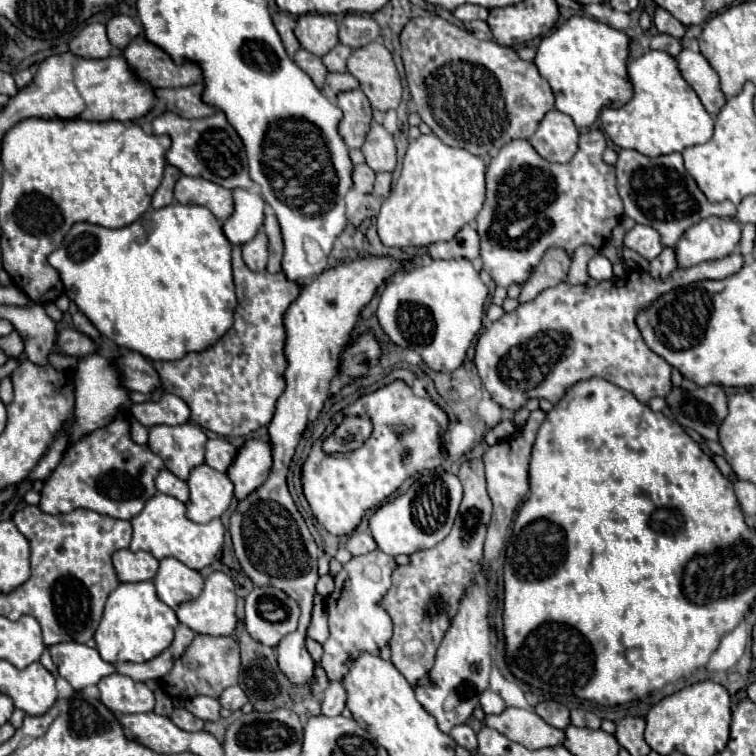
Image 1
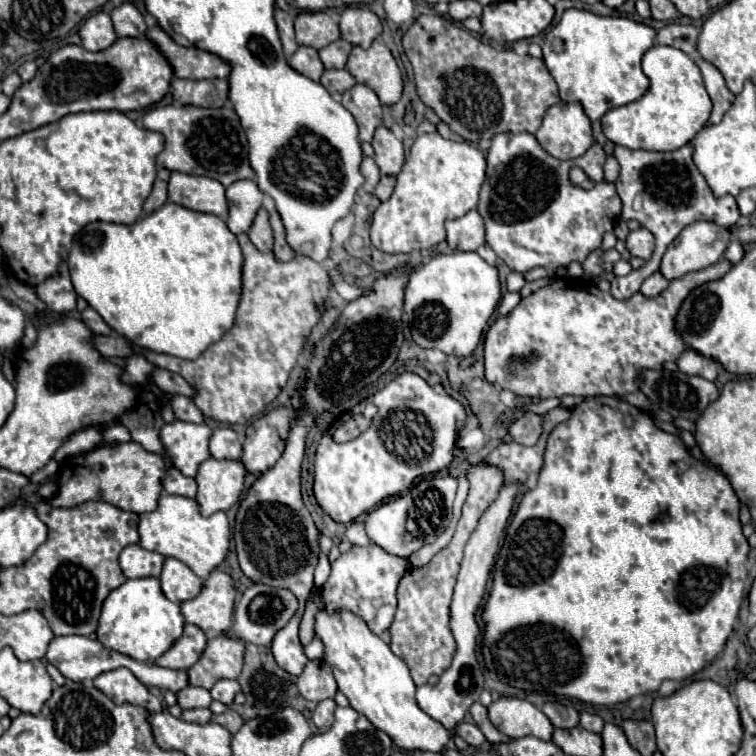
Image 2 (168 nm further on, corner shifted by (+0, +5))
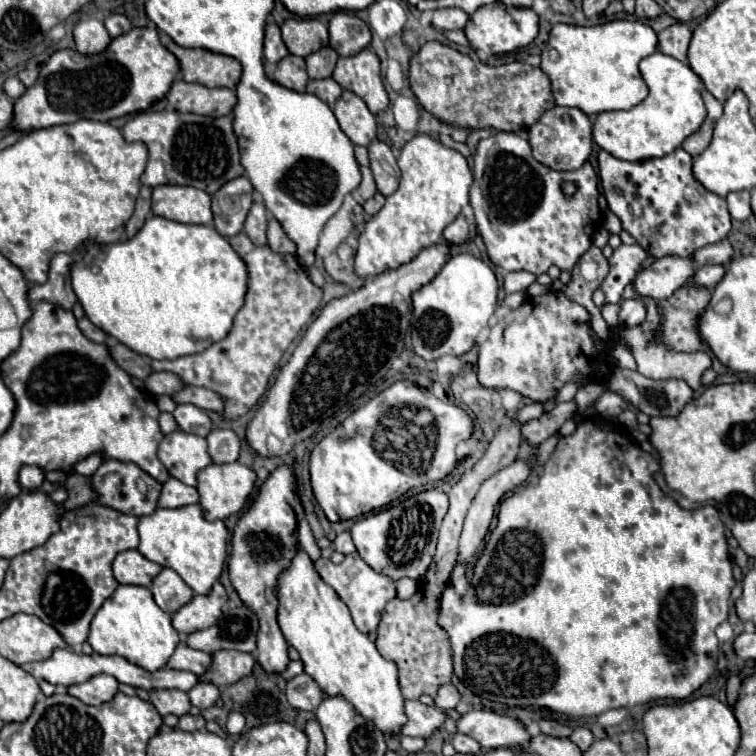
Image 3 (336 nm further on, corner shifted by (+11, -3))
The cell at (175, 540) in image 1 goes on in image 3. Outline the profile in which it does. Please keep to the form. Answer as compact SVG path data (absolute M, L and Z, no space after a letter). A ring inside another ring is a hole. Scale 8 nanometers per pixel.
M198 504L174 510L156 508L152 514L138 520L138 534L138 552L164 568L176 570L180 578L194 590L194 594L208 594L224 568L228 530L222 520L204 520Z

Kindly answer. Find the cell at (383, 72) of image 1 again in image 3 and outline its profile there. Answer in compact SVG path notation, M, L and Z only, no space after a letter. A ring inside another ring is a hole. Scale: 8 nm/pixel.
M364 48L356 56L338 58L332 78L342 86L342 90L352 90L356 96L364 98L372 114L386 110L390 104L380 76L380 60L372 48Z

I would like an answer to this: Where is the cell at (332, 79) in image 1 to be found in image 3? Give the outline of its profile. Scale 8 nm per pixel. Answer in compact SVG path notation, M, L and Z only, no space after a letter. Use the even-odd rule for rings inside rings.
M326 78L326 80L310 80L306 86L306 92L318 96L322 102L332 106L340 98L342 88L334 78Z

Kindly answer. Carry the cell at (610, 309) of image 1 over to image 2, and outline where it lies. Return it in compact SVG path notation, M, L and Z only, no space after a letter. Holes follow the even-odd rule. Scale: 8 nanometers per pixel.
M721 258L715 266L687 274L659 294L659 298L643 298L635 294L629 300L615 300L609 292L601 292L589 280L565 280L539 288L523 298L507 316L497 316L485 336L485 378L501 388L513 390L517 396L627 396L639 390L637 372L641 368L661 368L663 362L679 358L687 350L683 338L675 330L675 318L689 292L705 282L719 280L727 274L731 264Z

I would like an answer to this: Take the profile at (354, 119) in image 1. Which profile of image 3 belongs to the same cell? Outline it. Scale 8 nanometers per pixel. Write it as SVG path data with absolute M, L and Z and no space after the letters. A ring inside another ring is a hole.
M342 92L334 104L334 116L352 144L368 146L376 138L376 118L352 92Z

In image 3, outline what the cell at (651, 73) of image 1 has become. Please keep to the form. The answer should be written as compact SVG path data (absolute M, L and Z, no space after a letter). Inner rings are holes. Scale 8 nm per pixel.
M654 52L640 62L640 74L648 86L644 102L626 112L602 112L594 120L594 142L620 160L644 160L666 156L694 134L706 118L706 106L700 96L702 80L688 64Z

